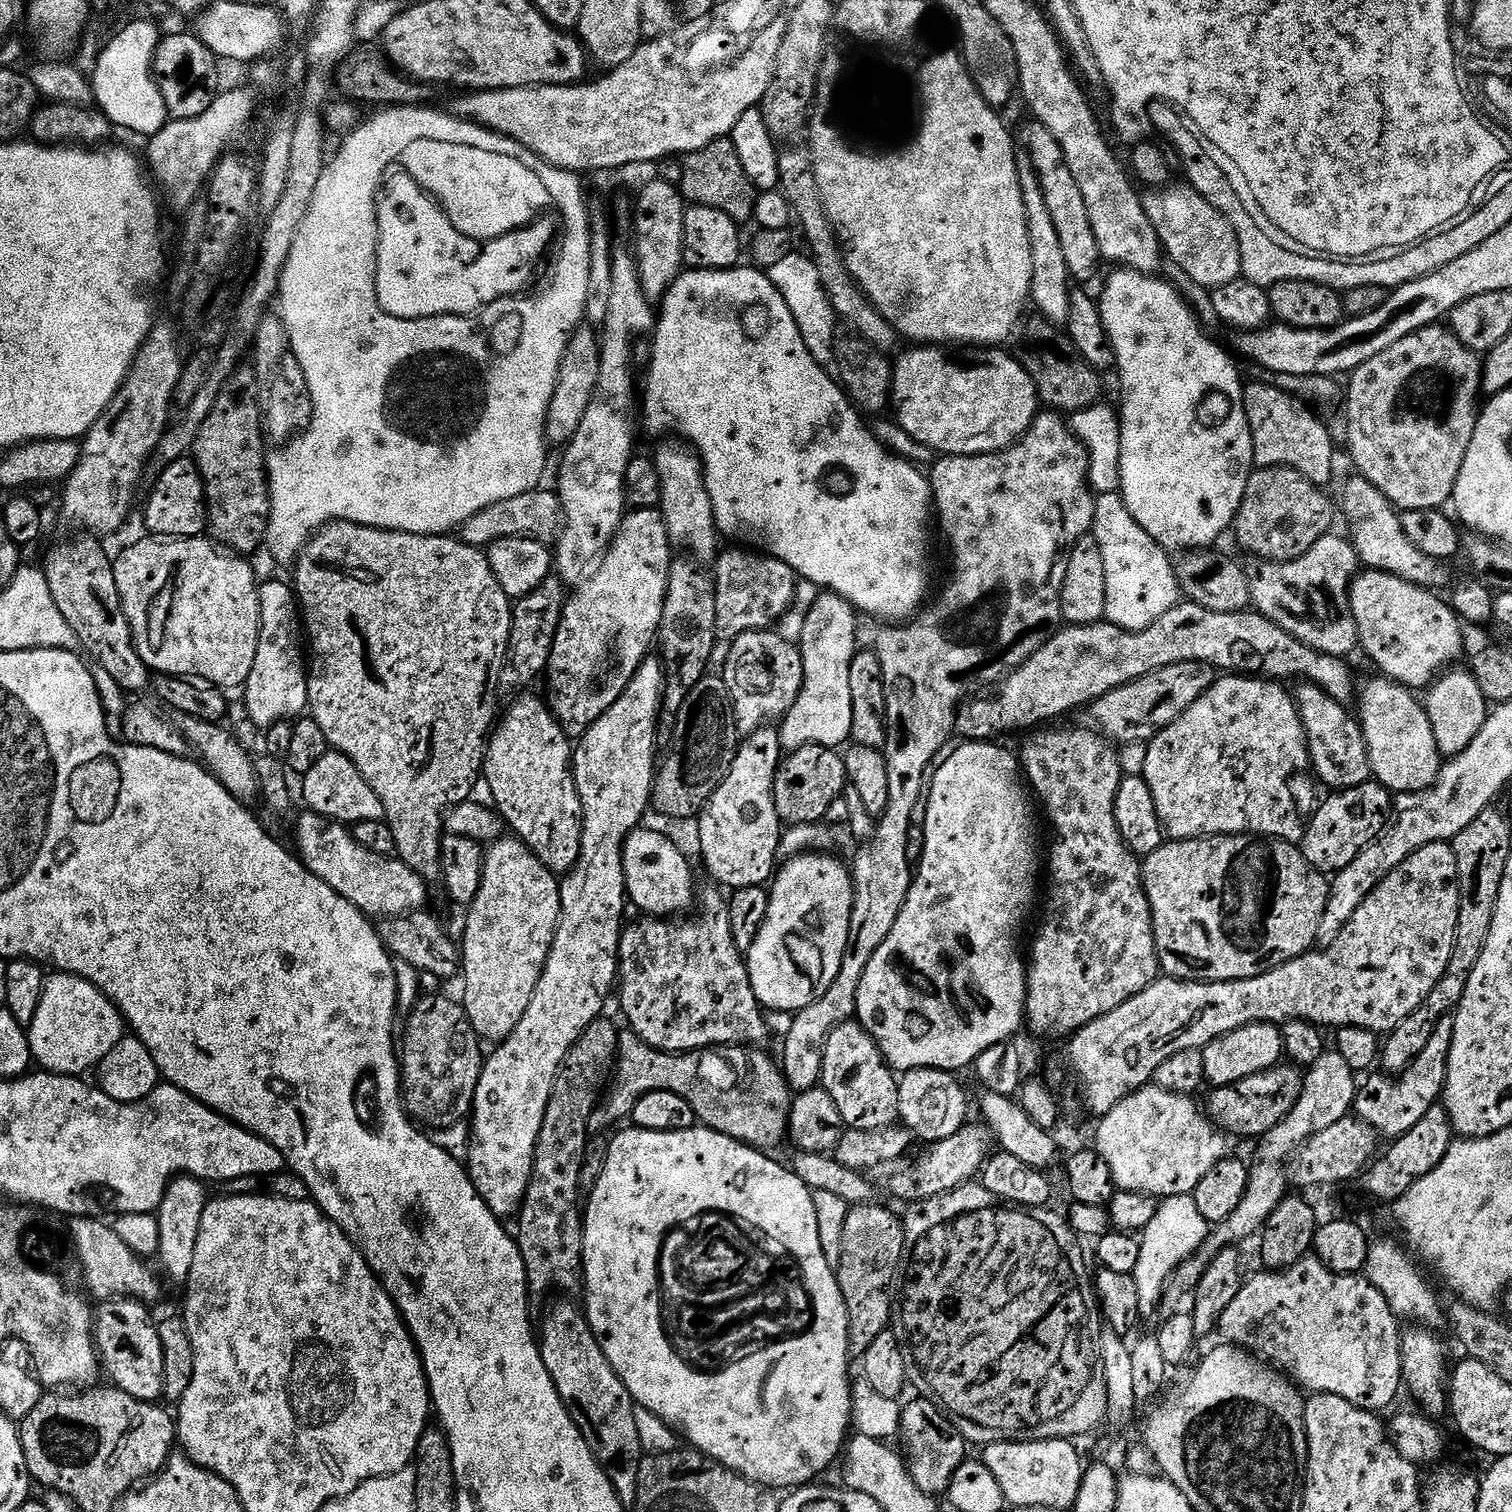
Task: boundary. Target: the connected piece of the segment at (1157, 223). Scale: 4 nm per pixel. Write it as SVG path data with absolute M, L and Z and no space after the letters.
M1193 185L1172 187L1151 191L1154 193L1143 197L1142 200L1146 216L1160 241L1165 257L1169 257L1178 269L1205 290L1237 280L1243 275L1241 247L1238 248L1237 241L1212 233L1212 228L1216 228L1216 220L1230 218Z

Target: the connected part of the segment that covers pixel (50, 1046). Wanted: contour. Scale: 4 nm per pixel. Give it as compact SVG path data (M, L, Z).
M70 972L55 975L45 979L38 1014L34 1014L34 1022L27 1025L26 1035L31 1059L40 1063L45 1073L63 1078L88 1072L104 1061L125 1037L126 1020L121 1009L109 997L108 1001L93 981Z

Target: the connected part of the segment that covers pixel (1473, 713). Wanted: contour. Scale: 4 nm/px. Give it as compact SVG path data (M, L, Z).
M1448 670L1432 684L1426 696L1426 707L1430 726L1434 730L1436 745L1441 757L1451 758L1459 755L1470 746L1482 726L1486 725L1489 716L1490 701L1478 684L1478 678L1471 670L1456 672Z

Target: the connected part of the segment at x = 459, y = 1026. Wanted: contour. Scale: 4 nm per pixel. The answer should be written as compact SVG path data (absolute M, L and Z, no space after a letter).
M424 998L419 1001L418 1008L419 1010L413 1011L407 1017L408 1029L404 1032L404 1040L402 1036L402 1051L398 1056L404 1106L421 1125L424 1123L433 1124L436 1128L448 1128L452 1124L452 1119L463 1108L465 1111L466 1105L476 1095L476 1084L480 1080L482 1067L482 1052L480 1056L482 1044L471 1025L466 1022L463 1009L454 1002L443 998L437 1000Z

